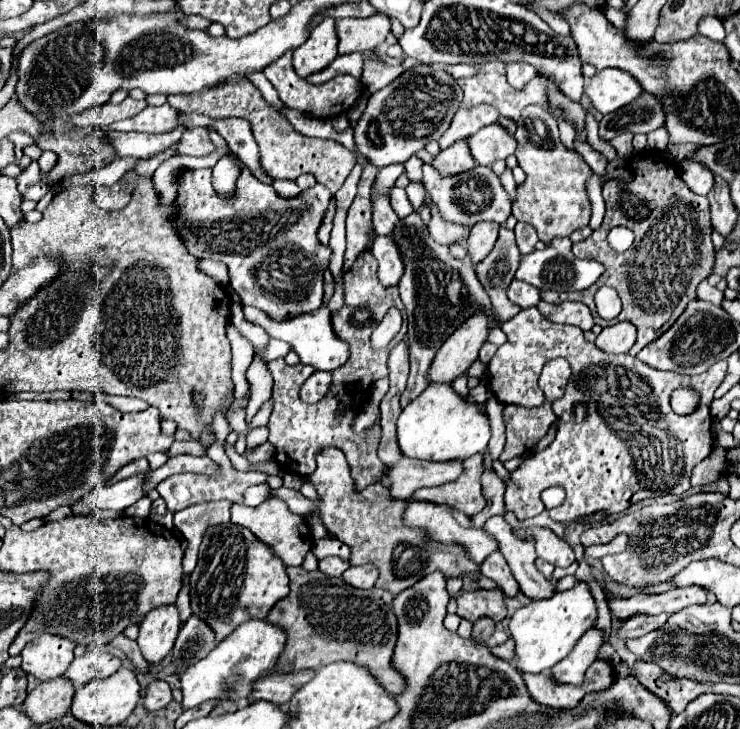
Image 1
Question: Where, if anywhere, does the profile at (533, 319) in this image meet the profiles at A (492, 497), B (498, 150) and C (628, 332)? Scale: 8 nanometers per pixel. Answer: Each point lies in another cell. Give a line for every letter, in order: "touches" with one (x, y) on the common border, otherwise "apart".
A: touches (503, 495)
B: apart
C: touches (608, 353)

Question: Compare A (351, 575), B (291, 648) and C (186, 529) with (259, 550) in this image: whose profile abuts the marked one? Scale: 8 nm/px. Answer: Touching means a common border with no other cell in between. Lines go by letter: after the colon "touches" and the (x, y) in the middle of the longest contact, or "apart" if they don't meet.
A: apart
B: touches (283, 597)
C: touches (212, 526)

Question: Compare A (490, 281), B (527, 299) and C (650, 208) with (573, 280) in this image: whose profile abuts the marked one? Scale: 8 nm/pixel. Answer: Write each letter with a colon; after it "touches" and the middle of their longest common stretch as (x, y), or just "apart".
A: touches (517, 267)
B: touches (527, 283)
C: touches (587, 258)

